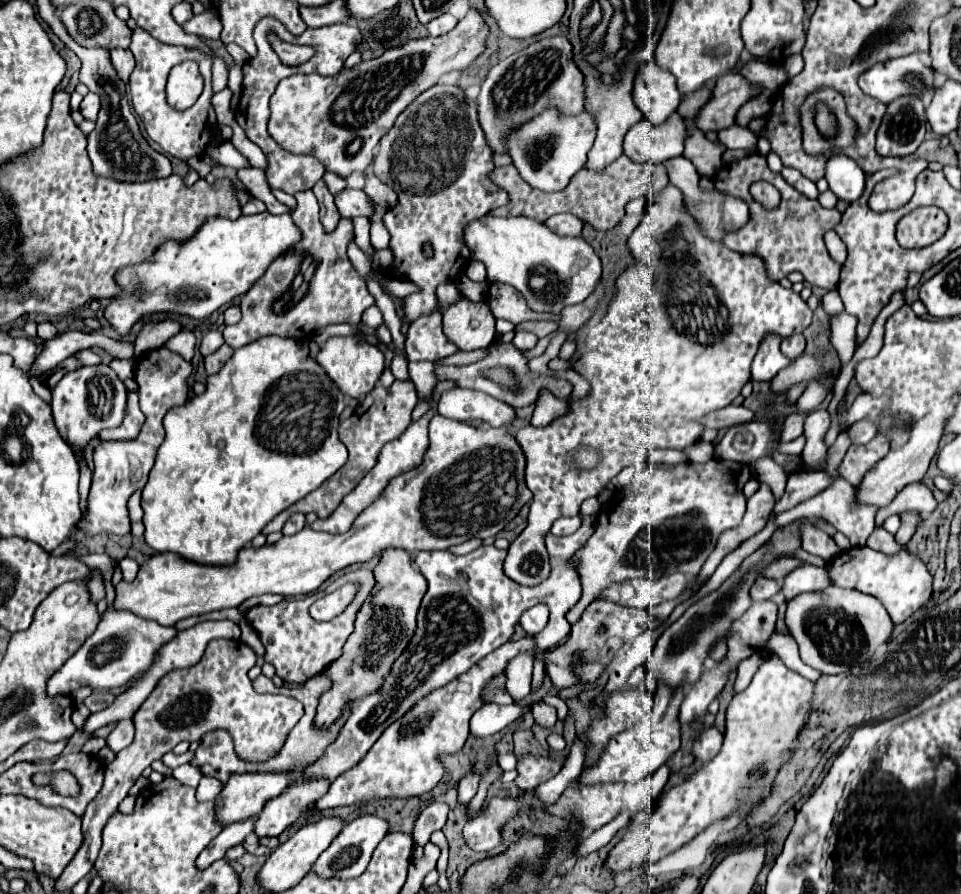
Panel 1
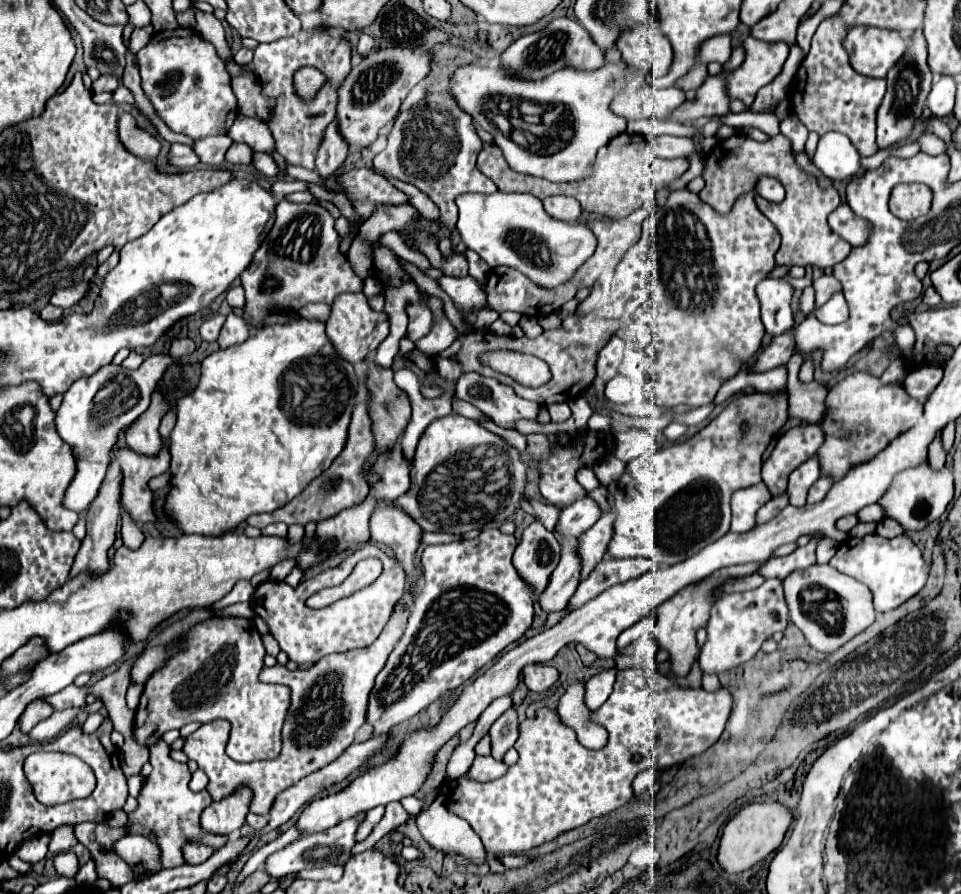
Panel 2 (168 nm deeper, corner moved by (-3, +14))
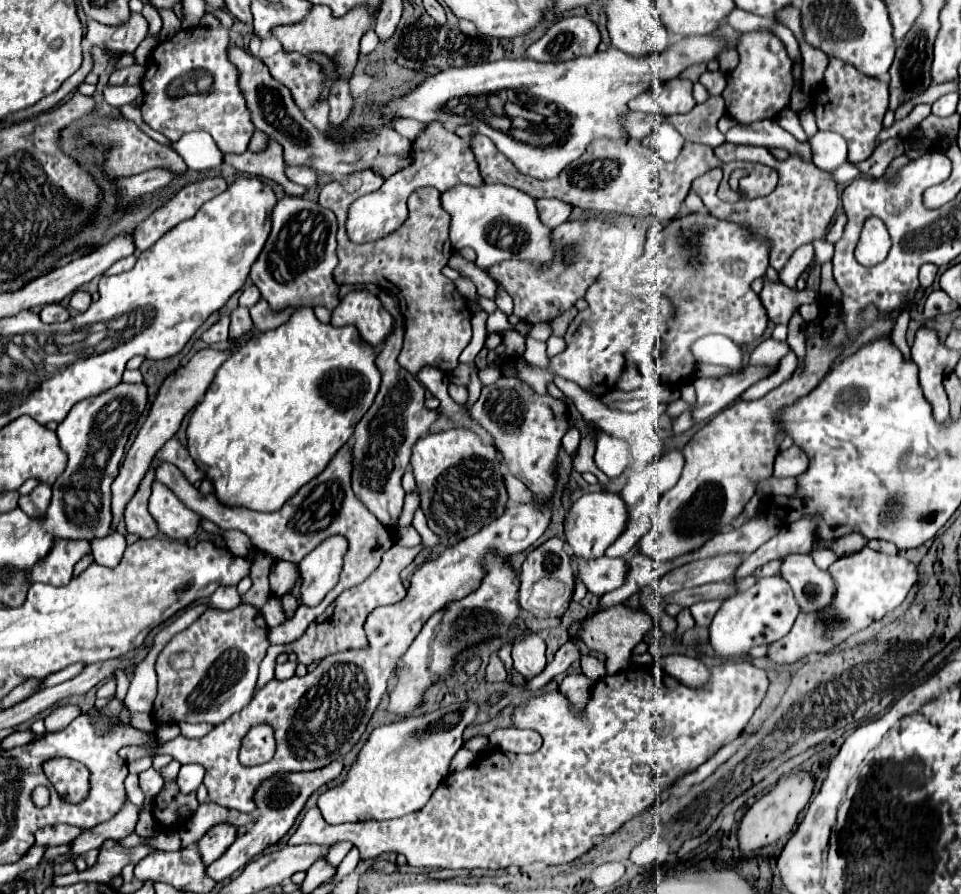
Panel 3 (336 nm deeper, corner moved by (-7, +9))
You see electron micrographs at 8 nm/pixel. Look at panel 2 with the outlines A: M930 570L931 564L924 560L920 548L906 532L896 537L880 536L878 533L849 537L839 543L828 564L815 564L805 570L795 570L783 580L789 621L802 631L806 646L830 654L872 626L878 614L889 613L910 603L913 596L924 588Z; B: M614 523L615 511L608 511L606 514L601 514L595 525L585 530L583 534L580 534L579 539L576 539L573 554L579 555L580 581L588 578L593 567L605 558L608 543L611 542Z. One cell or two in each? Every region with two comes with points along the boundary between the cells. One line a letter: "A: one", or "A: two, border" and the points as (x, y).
A: two, border (827, 564), (863, 583), (871, 592), (872, 605), (878, 613)
B: one

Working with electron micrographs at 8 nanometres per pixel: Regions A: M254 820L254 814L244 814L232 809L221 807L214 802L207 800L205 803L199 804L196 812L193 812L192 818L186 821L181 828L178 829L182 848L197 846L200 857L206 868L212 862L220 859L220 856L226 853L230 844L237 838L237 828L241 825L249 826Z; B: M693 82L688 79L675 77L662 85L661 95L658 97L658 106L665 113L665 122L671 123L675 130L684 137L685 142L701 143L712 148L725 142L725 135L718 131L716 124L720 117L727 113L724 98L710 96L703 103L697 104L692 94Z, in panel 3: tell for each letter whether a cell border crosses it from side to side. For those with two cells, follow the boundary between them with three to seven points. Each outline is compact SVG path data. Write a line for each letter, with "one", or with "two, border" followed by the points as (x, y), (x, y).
A: two, border (237, 827), (225, 822), (215, 824), (196, 844)
B: two, border (697, 104), (686, 112), (671, 114), (666, 117)

